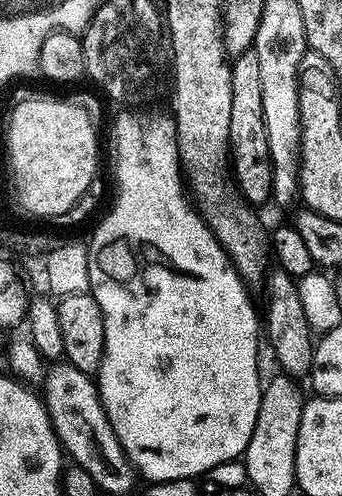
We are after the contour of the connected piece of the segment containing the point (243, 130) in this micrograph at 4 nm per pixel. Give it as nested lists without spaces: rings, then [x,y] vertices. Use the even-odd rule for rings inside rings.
[[[251,49],[232,60],[231,73],[231,129],[229,149],[231,171],[241,195],[247,203],[270,202],[273,194],[273,162],[267,139],[267,125],[263,113],[263,81],[259,70],[259,57]]]

